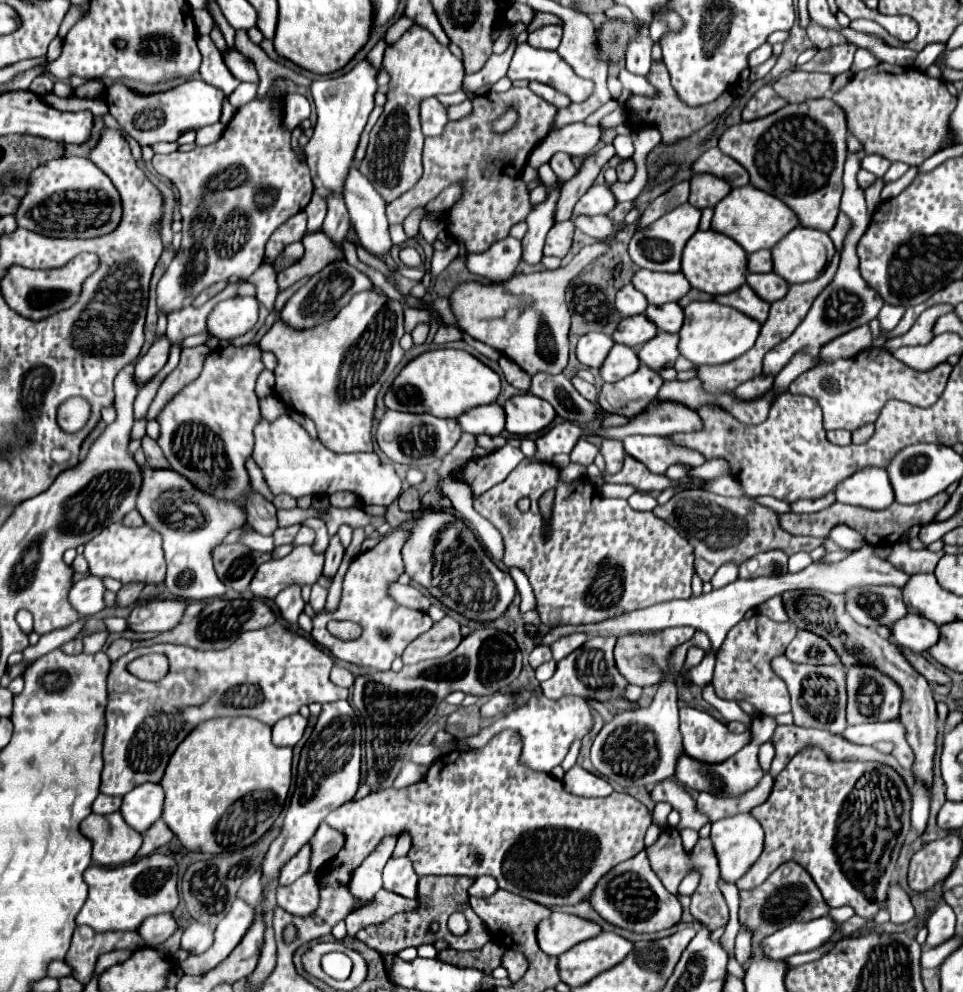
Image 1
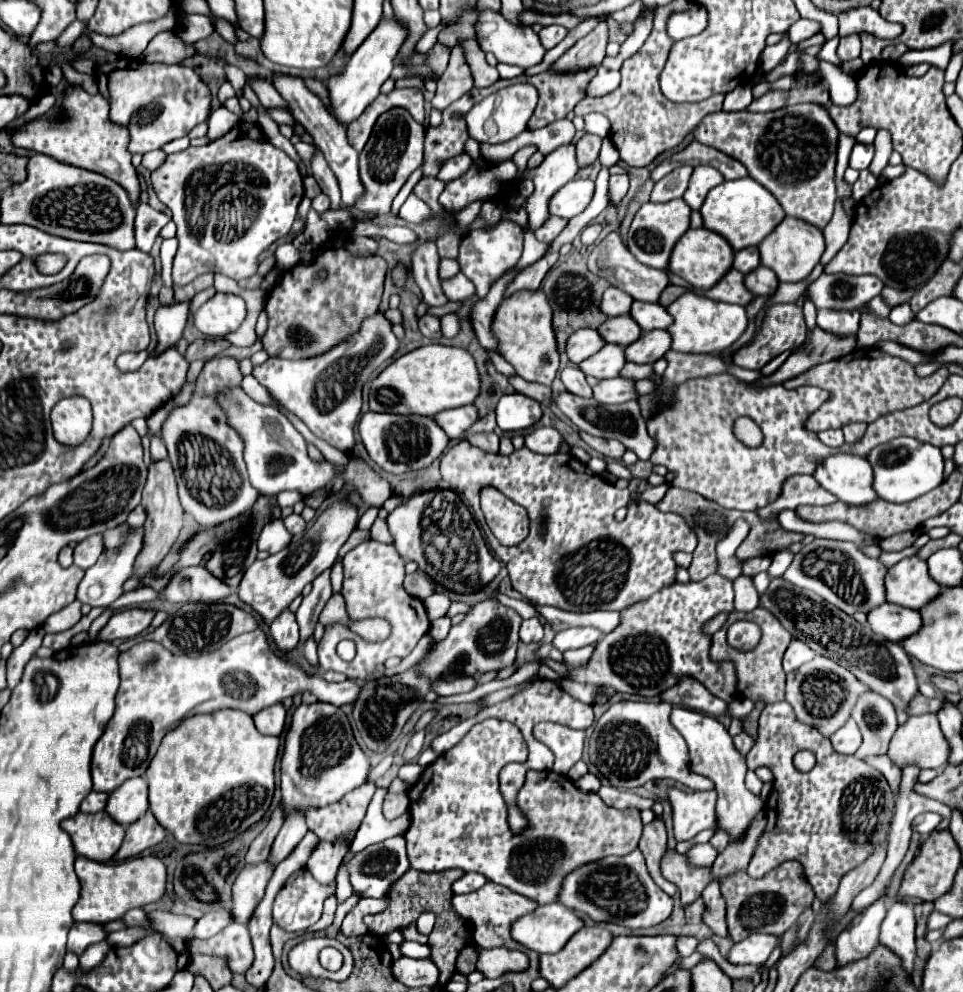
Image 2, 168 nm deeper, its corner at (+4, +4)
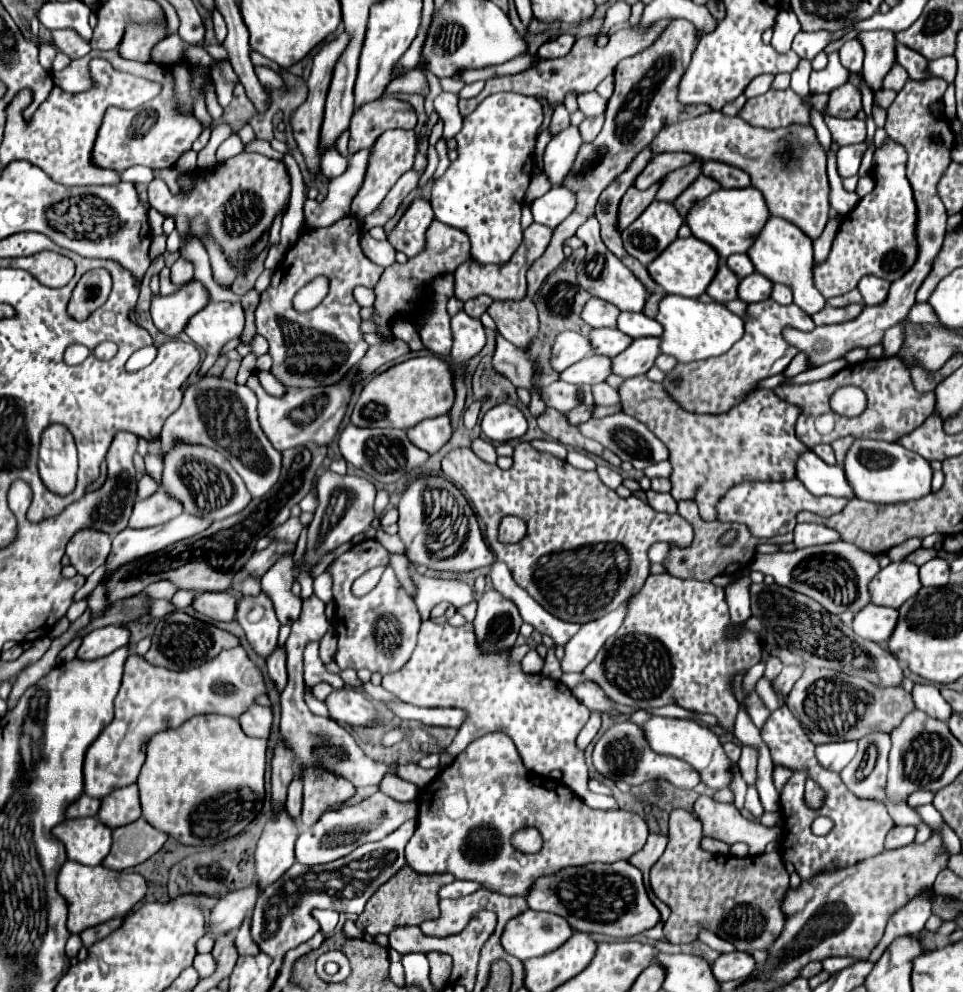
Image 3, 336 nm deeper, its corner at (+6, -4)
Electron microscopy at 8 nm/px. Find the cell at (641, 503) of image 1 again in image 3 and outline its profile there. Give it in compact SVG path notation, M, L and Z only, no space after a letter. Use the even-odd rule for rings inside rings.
M646 491L646 497L648 497L648 505L654 509L654 511L662 511L662 513L676 513L676 501L670 493L656 493L656 491Z

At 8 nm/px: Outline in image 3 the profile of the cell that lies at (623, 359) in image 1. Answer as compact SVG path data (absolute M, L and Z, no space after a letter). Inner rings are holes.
M590 355L560 373L560 379L574 385L596 385L610 375L610 357Z

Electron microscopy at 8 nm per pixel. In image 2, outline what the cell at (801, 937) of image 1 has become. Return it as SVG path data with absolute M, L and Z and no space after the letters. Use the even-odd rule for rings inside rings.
M752 933L752 937L746 937L744 941L736 943L728 955L728 961L734 965L764 965L770 953L780 945L780 937L770 933Z

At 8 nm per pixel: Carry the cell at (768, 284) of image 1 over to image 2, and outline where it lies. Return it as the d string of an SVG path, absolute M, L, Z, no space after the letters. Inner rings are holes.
M760 265L752 273L746 273L744 285L756 295L756 297L770 297L778 289L778 277L772 273L772 269Z

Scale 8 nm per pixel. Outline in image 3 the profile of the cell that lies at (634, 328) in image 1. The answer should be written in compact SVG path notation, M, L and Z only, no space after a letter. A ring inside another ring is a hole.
M592 329L588 339L596 355L604 355L610 359L616 357L616 353L622 353L622 349L626 349L626 345L630 345L632 341L624 333L618 333L618 329Z

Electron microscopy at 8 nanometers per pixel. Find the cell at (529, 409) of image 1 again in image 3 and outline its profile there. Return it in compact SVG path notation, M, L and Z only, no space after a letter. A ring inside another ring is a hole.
M508 403L492 407L490 411L486 411L482 419L482 433L488 439L498 443L520 439L526 433L526 429L528 429L528 423L522 411Z

